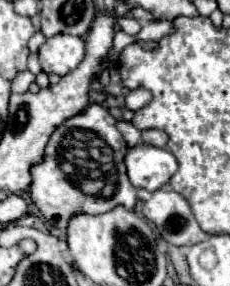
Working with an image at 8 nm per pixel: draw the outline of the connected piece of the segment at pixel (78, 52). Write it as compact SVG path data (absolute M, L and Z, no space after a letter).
M57 34L39 48L39 62L45 74L65 76L85 58L85 42L77 36Z

